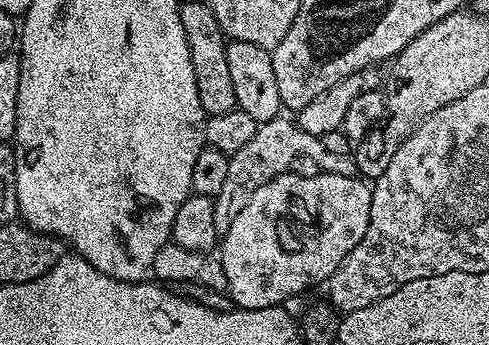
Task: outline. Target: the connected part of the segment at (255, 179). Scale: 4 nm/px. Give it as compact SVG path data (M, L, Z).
M278 117L266 123L258 123L255 137L251 137L251 141L247 141L247 145L243 145L243 149L239 149L235 154L229 156L227 177L223 189L219 189L219 193L214 198L215 229L219 233L230 229L235 217L251 204L251 197L263 185L266 185L267 181L286 174L291 161L301 154L315 160L324 174L342 175L343 177L354 177L358 174L356 158L349 156L348 159L347 156L332 151L325 144L328 142L322 136L307 133L301 130L292 118L285 118Z

